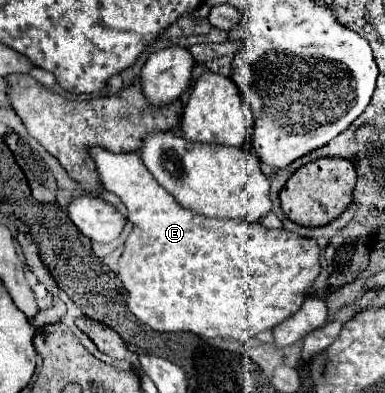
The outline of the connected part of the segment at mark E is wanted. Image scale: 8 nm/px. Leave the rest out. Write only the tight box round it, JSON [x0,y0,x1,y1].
[90,148,322,342]

